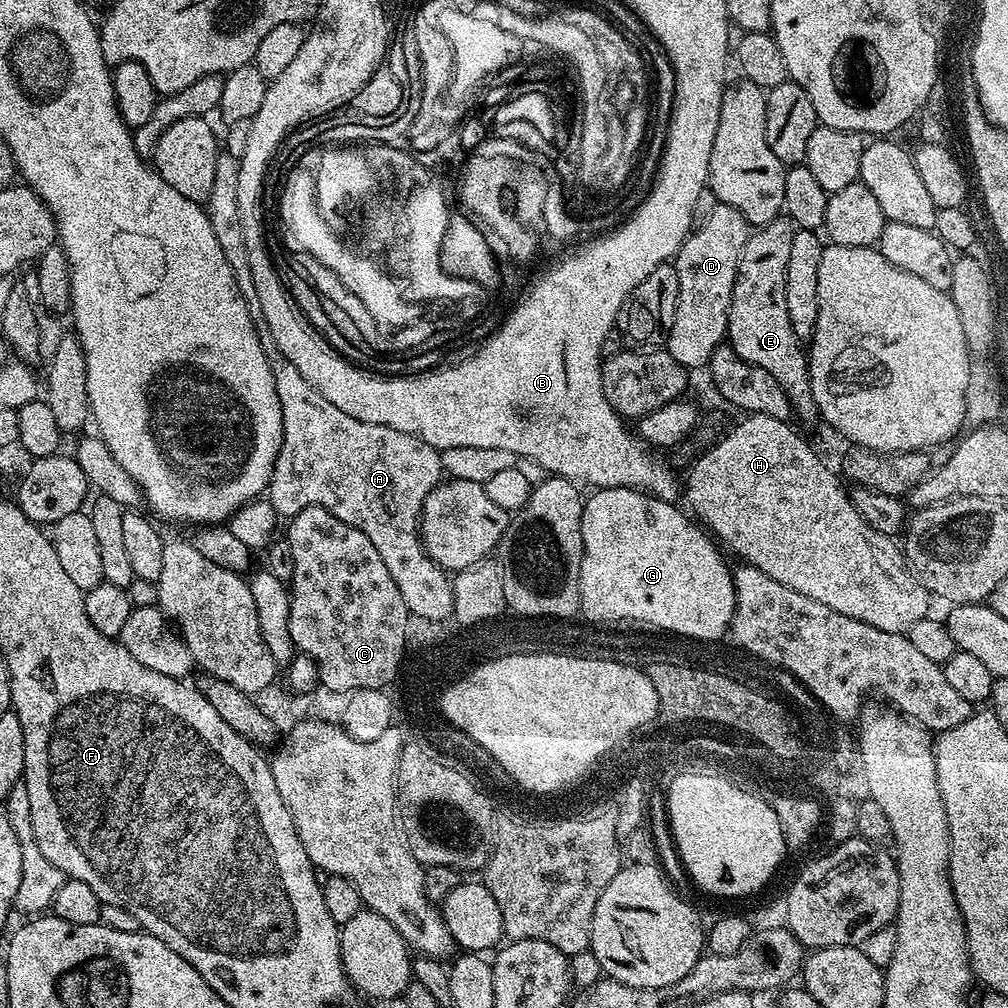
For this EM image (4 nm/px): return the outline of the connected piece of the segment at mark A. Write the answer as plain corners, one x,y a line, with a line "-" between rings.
273,359
272,373
274,390
278,390
278,402
282,408
282,444
274,462
266,498
274,506
277,517
291,518
298,514
298,510
306,510
306,506
322,506
330,510
334,518
342,518
342,522
362,530
362,534
374,542
374,550
378,550
382,562
386,562
390,578
394,578
408,604
430,618
430,574
438,574
440,568
426,554
424,542
420,539
420,517
430,490
434,490
442,480
440,452
416,436
402,434
402,430
350,418
350,414
322,398
322,394
318,394
318,390
314,390
314,386
310,386
310,382
306,382
288,360

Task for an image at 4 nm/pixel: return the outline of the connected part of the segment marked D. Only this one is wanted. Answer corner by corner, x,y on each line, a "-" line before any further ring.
716,203
714,210
710,210
710,218
701,228
695,229
684,239
684,244
674,257
674,267
678,274
678,306
674,314
674,322
668,331
666,351
672,355
674,362
689,370
703,369
708,359
714,354
716,348
725,343
728,335
728,311
730,310
730,298
734,290
734,278
738,274
738,262
742,258
742,250
746,246
750,235
750,225
734,206
726,206

